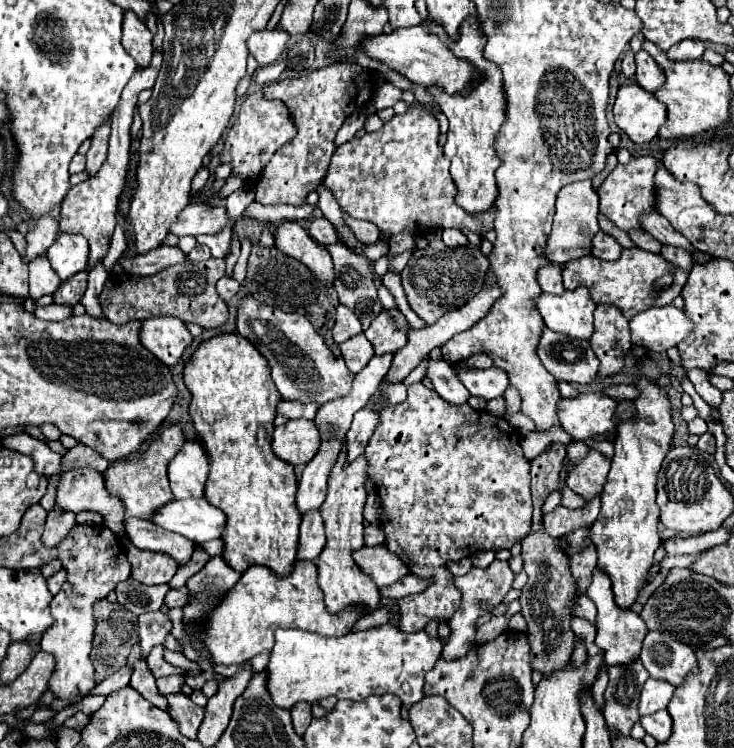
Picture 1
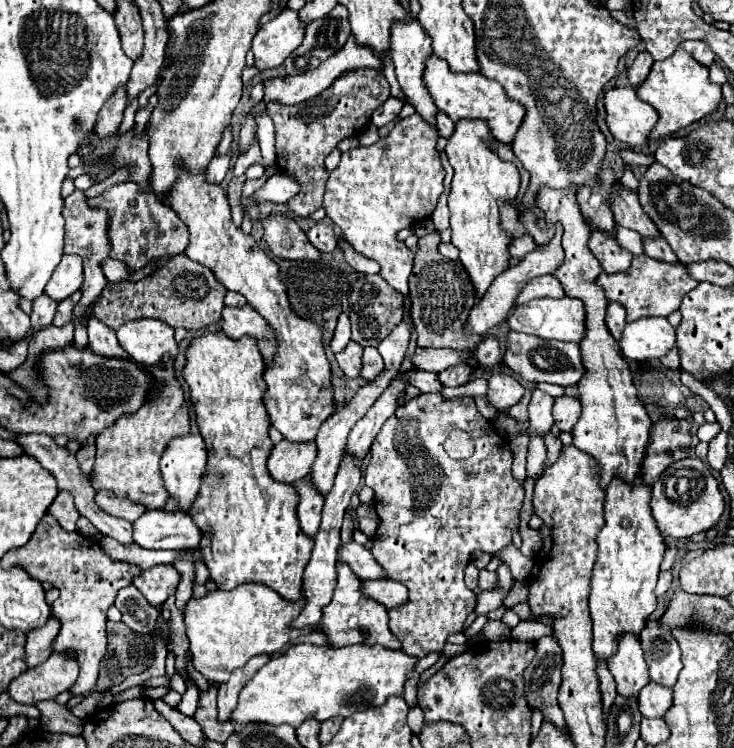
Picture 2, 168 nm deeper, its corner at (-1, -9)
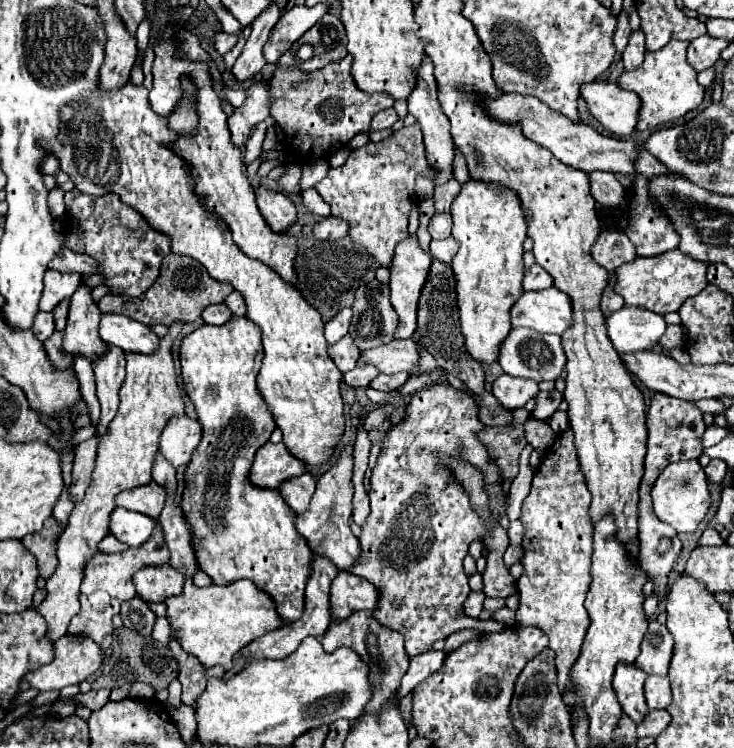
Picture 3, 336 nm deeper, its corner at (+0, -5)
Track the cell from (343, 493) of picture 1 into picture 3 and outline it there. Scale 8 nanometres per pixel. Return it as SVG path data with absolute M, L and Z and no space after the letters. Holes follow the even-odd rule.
M358 610L358 612L352 612L344 620L332 622L332 626L320 638L320 642L326 652L334 652L340 646L348 646L354 652L358 652L362 660L366 660L366 664L370 666L370 682L374 684L374 696L370 700L370 706L366 706L366 712L374 712L374 708L382 706L382 700L386 700L386 696L394 696L394 692L400 686L402 676L408 670L404 638L400 636L400 632L390 630L382 626L380 622L376 622L376 618L372 616L372 610Z

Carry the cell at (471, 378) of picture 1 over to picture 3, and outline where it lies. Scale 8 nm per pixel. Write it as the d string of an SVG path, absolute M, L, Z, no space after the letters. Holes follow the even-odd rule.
M502 374L500 378L496 378L492 386L492 394L502 402L504 408L514 410L524 406L530 398L538 394L538 384L534 380L512 378L508 374Z

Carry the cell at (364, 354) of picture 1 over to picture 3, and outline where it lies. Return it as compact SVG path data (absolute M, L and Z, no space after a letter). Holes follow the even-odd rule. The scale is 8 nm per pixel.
M344 336L336 344L328 346L328 354L334 360L334 364L340 368L340 372L350 372L360 358L360 350L356 348L350 336Z

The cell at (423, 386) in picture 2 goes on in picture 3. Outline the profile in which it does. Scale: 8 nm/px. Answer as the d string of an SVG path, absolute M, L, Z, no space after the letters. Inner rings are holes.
M400 372L400 374L380 374L380 376L376 376L376 380L374 380L374 384L370 386L370 388L376 388L376 390L396 390L396 388L400 388L406 380L410 378L410 374L406 374L406 372Z

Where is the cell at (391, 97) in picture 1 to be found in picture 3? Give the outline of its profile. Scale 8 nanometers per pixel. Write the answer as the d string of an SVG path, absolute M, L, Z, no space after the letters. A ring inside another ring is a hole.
M386 108L380 110L374 118L372 118L372 130L382 130L382 128L390 128L394 122L398 120L398 114L394 108Z

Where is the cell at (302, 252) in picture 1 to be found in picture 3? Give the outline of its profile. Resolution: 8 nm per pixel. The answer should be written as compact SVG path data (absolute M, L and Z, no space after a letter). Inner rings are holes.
M258 186L256 192L258 192L256 202L258 202L260 214L264 216L264 220L274 232L282 234L296 222L296 208L282 192L274 192L264 186Z

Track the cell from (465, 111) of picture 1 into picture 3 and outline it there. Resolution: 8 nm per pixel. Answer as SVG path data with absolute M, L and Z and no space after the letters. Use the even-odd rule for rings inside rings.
M468 180L462 184L462 190L452 202L450 214L454 218L452 236L458 240L460 248L452 260L452 270L456 274L456 292L458 292L458 310L460 310L460 328L466 338L468 352L478 362L494 362L498 358L498 344L510 332L510 308L522 296L522 242L526 240L526 220L522 202L516 192L502 186L500 182L482 182L482 180Z

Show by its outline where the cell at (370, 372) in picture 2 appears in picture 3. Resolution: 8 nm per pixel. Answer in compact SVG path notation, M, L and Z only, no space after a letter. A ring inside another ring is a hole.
M364 364L364 366L356 366L354 370L346 372L346 374L344 374L344 382L346 382L348 386L354 386L354 388L358 388L358 386L368 388L370 382L372 382L378 374L380 374L380 372L378 372L378 368L376 368L374 364Z

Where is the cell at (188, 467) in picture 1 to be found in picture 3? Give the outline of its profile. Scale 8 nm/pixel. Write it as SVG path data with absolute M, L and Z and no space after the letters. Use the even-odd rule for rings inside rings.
M170 418L160 438L160 454L174 466L180 468L190 462L194 448L202 440L202 426L198 420L188 418Z

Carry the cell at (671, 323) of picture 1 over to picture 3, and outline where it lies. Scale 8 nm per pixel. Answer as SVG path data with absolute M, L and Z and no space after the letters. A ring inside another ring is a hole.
M628 308L606 318L608 336L618 352L642 352L658 344L666 330L664 316L644 308Z

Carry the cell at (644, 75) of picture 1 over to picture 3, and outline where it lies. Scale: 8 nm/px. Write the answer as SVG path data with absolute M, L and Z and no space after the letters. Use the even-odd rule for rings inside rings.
M632 32L630 36L630 42L622 54L622 62L624 62L624 68L626 70L636 70L642 66L644 62L644 54L646 54L646 46L644 46L644 36L642 32Z

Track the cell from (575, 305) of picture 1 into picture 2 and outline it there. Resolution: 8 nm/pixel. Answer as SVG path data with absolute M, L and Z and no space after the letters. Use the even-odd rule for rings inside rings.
M539 298L529 300L527 304L515 306L513 314L507 320L509 328L515 332L525 332L533 336L541 336L545 340L563 340L563 342L581 342L585 330L585 308L577 298Z

